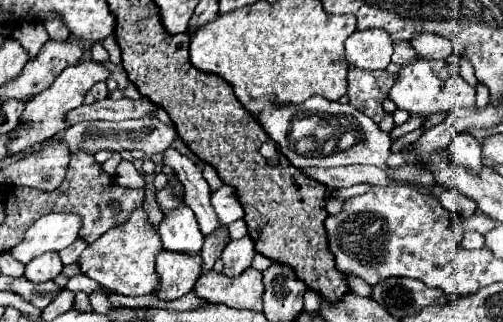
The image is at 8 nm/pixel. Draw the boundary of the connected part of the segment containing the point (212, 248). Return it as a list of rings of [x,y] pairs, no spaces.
[[[220,227],[214,235],[206,237],[204,249],[202,249],[202,263],[206,263],[204,273],[208,273],[208,271],[214,267],[216,259],[220,257],[220,253],[222,253],[222,249],[226,247],[228,241],[230,241],[230,237],[228,237],[228,229],[226,229],[226,227]]]

